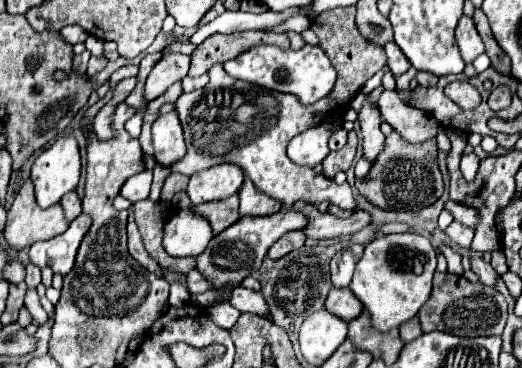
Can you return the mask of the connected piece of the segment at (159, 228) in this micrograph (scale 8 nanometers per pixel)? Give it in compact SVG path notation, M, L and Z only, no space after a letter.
M141 200L133 204L135 220L143 238L143 244L151 258L155 258L161 266L187 274L195 268L195 258L171 258L167 252L163 252L161 240L163 240L163 216L161 216L161 204L151 200Z

